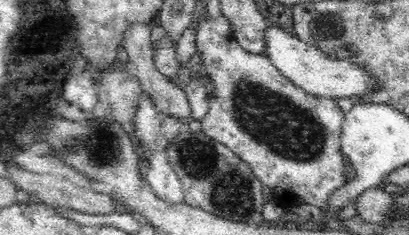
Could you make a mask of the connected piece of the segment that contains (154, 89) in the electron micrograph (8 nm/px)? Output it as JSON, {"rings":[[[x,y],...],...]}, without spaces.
{"rings":[[[132,22],[122,34],[122,46],[129,56],[129,62],[134,69],[135,76],[139,79],[144,92],[148,93],[148,95],[154,99],[156,109],[158,109],[160,113],[179,117],[180,119],[190,118],[192,117],[192,106],[190,105],[185,90],[177,88],[175,84],[166,79],[166,76],[163,76],[156,70],[154,59],[152,59],[151,29],[152,26],[146,25],[143,22]]]}

